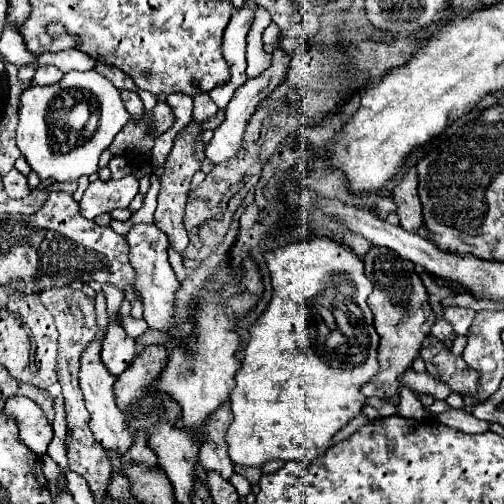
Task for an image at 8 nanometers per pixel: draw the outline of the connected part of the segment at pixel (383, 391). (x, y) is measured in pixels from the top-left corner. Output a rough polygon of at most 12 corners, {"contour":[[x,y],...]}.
{"contour":[[372,246],[364,268],[380,336],[366,398],[400,392],[436,324],[410,260]]}

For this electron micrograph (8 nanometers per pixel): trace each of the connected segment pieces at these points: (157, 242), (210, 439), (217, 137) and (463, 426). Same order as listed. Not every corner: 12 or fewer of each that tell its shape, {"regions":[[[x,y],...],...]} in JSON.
{"regions":[[[152,224],[126,234],[134,288],[150,328],[174,326],[180,286],[168,236]],[[224,404],[204,426],[198,460],[230,480],[226,432],[232,412]],[[274,44],[272,64],[234,92],[206,156],[238,154],[256,106],[282,82],[288,54]],[[464,410],[438,414],[442,424],[464,432],[486,432],[490,424]]]}

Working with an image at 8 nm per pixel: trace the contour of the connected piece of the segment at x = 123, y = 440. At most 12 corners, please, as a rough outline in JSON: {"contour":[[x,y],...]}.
{"contour":[[102,291],[95,302],[96,340],[80,358],[80,388],[90,430],[106,450],[132,444],[116,406],[112,376],[100,360],[108,326]]}

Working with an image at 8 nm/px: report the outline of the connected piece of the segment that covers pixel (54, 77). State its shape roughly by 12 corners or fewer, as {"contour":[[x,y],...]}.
{"contour":[[42,66],[36,70],[32,84],[48,86],[62,78],[56,66]]}

